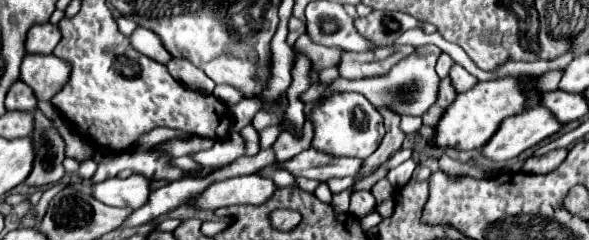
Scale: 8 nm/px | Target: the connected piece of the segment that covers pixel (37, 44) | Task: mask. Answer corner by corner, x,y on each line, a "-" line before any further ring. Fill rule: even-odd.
46,22
46,24
36,24
28,30
24,46
28,54
52,54
58,42
60,42
58,26

